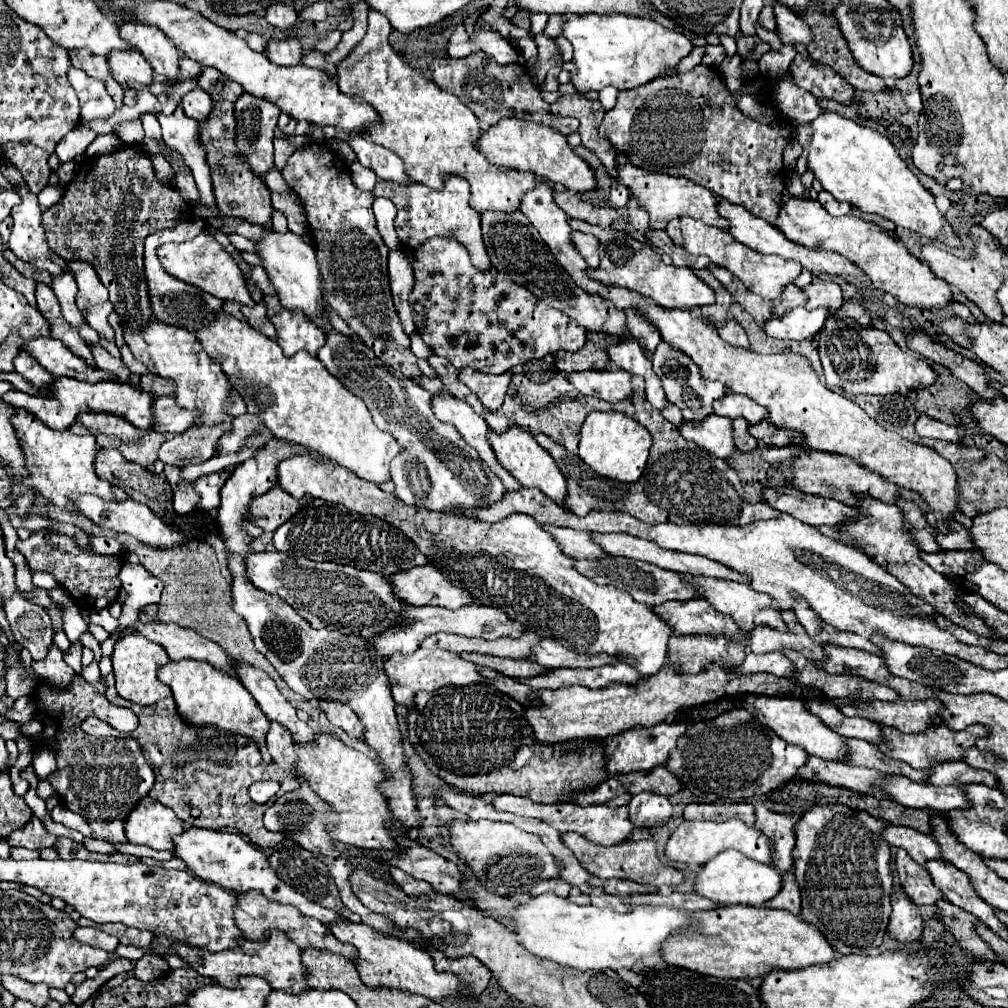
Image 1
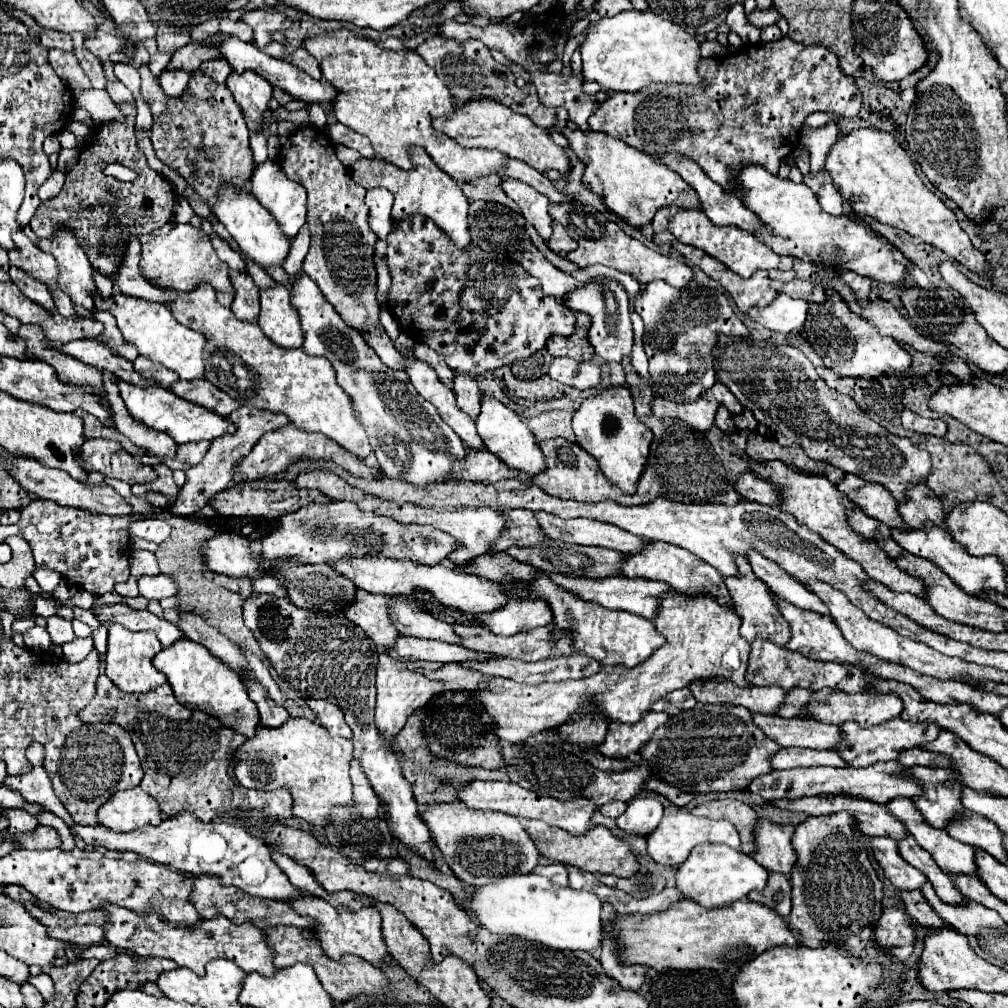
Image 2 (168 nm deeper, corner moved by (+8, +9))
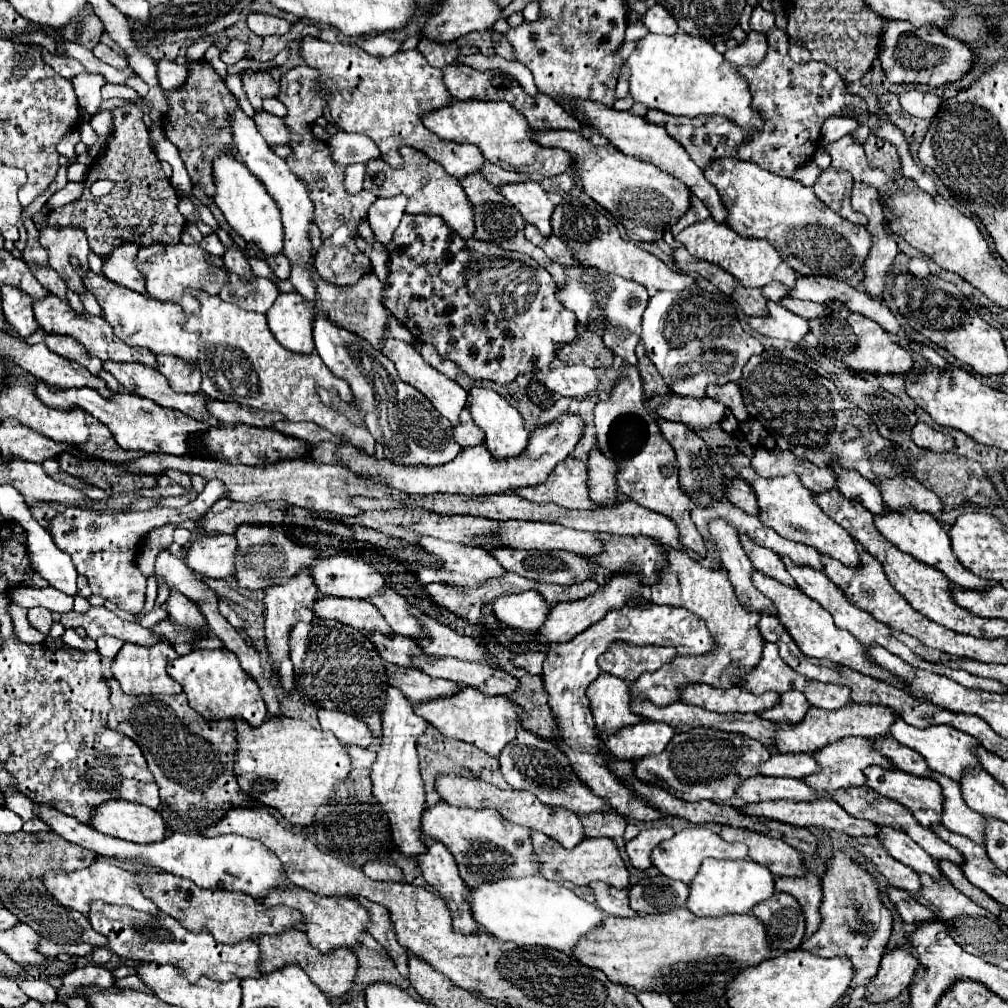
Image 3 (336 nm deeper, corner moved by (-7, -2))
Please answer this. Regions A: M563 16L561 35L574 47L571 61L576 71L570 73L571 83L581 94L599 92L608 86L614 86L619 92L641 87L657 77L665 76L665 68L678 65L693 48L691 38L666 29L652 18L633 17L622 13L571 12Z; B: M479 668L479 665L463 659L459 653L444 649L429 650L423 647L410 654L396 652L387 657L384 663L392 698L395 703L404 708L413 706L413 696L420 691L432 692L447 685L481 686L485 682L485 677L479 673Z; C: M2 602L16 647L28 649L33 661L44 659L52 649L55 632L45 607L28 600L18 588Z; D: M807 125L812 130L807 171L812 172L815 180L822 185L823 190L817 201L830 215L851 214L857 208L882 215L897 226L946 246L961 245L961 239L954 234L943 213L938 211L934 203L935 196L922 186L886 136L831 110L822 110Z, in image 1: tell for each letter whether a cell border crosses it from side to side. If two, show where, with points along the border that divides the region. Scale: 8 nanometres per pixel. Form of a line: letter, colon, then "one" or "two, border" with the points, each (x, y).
A: one
B: one
C: one
D: two, border (822, 190), (826, 190), (839, 200), (846, 200), (854, 208)

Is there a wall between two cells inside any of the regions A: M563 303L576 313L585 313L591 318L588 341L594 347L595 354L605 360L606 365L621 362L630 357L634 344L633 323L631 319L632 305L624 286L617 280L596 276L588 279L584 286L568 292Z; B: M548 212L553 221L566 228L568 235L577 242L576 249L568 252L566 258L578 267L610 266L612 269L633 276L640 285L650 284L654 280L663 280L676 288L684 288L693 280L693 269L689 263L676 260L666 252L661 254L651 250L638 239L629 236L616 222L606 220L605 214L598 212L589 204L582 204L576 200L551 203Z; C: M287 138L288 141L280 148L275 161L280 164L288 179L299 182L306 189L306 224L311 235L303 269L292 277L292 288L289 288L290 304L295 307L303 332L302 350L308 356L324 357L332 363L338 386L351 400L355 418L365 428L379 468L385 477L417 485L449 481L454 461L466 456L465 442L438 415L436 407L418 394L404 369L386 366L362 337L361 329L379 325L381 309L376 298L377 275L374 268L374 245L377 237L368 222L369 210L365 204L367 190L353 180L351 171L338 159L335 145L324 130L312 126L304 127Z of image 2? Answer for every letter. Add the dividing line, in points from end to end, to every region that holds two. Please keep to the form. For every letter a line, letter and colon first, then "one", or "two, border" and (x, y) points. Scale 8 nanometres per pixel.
A: one
B: one
C: two, border (303, 268), (303, 271), (316, 284), (321, 294), (343, 321), (360, 331)

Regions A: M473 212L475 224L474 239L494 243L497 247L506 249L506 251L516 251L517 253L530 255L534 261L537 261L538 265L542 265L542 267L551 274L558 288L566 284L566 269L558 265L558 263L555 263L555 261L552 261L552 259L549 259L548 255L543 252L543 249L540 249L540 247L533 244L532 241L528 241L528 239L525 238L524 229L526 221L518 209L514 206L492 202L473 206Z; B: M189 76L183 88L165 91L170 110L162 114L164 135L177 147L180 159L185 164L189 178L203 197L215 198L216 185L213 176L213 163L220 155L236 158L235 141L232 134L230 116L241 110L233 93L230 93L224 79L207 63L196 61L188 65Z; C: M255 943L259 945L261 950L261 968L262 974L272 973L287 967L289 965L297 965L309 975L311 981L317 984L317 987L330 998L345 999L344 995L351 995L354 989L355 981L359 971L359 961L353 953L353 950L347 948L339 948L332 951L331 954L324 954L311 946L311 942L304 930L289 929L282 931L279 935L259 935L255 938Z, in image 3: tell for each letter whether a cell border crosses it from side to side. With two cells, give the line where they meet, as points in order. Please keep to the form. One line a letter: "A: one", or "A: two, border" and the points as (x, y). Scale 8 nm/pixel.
A: one
B: one
C: one

